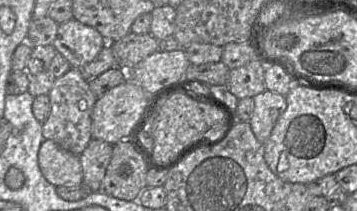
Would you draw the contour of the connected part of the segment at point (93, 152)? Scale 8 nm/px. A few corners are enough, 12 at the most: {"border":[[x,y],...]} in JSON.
{"border":[[91,139],[79,155],[83,184],[102,191],[113,145]]}

